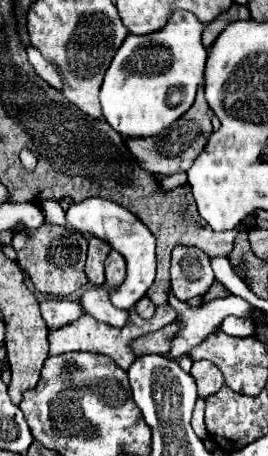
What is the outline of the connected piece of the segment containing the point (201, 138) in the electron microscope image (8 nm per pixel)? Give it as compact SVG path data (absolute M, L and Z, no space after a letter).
M199 86L197 98L195 98L195 104L191 106L191 110L187 110L175 124L171 124L171 128L165 128L159 136L153 136L153 138L127 140L127 146L131 148L131 152L137 160L143 160L143 166L149 172L155 172L155 176L171 176L175 172L187 172L191 168L191 164L195 162L195 158L205 148L209 134L213 132L209 112L211 112L211 108L205 100L203 86Z

